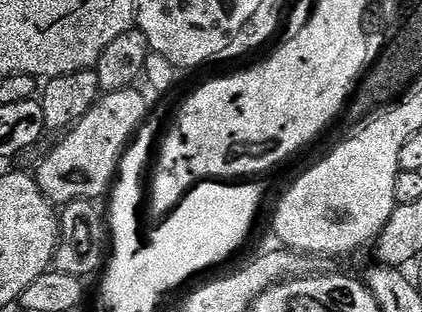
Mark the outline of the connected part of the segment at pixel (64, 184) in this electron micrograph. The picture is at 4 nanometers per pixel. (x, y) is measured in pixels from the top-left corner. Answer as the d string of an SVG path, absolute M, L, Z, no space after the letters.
M136 86L104 92L95 106L89 110L74 127L69 128L65 139L35 170L35 178L43 194L54 205L68 205L77 199L100 200L100 195L108 196L119 174L123 152L142 127L146 126L149 103Z

